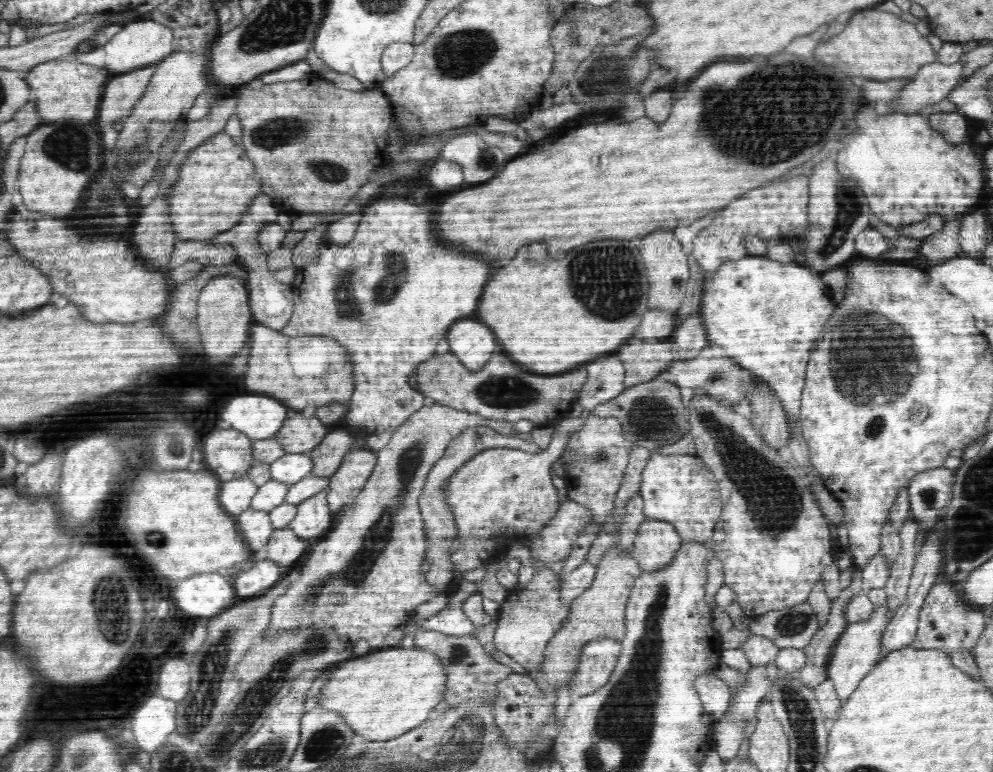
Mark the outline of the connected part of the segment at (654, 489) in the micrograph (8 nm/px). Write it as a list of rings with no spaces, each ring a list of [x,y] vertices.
[[[652,452],[642,472],[641,497],[645,518],[669,522],[683,542],[707,542],[721,517],[721,494],[718,481],[697,455]]]

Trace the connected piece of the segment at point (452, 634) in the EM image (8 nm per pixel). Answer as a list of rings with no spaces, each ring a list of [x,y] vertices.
[[[460,605],[446,607],[428,618],[428,622],[420,622],[421,628],[435,630],[448,635],[450,639],[467,639],[468,636],[475,636],[475,626],[466,617],[464,609]]]

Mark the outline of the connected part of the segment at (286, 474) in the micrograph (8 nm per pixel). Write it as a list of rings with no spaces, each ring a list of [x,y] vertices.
[[[308,453],[288,454],[270,464],[272,480],[294,484],[310,475],[312,459]]]

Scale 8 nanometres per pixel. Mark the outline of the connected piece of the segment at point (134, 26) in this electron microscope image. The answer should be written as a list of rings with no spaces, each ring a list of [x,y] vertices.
[[[148,17],[130,20],[123,23],[121,32],[115,34],[104,46],[105,65],[113,75],[128,73],[131,70],[145,67],[149,64],[159,63],[172,54],[174,46],[173,32],[170,28],[162,26],[159,22]]]

